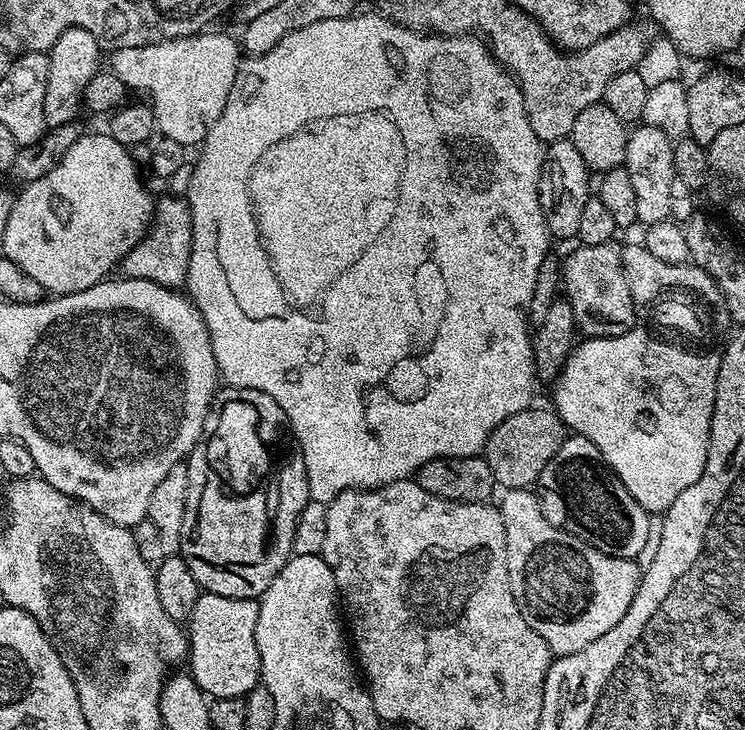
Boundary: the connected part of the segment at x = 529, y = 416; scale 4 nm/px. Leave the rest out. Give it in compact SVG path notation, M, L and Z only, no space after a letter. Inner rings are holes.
M533 406L503 420L490 434L482 455L501 489L531 489L539 481L542 470L546 470L546 462L558 454L565 438L565 426L555 411Z

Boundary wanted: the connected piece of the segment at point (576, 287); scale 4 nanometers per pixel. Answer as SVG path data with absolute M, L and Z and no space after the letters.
M615 243L586 246L580 244L564 260L564 292L563 295L570 302L570 310L574 310L577 329L585 337L593 336L621 336L630 329L637 327L638 317L634 302L631 301L630 286L622 266L622 251L615 248Z

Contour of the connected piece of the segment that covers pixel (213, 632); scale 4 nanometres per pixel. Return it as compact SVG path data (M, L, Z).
M204 592L198 598L198 606L194 606L194 614L186 628L188 638L188 654L192 680L200 687L203 695L212 700L222 698L241 698L247 696L250 689L261 683L258 646L255 642L255 626L258 624L259 603L256 600L235 600L222 598L213 592Z

